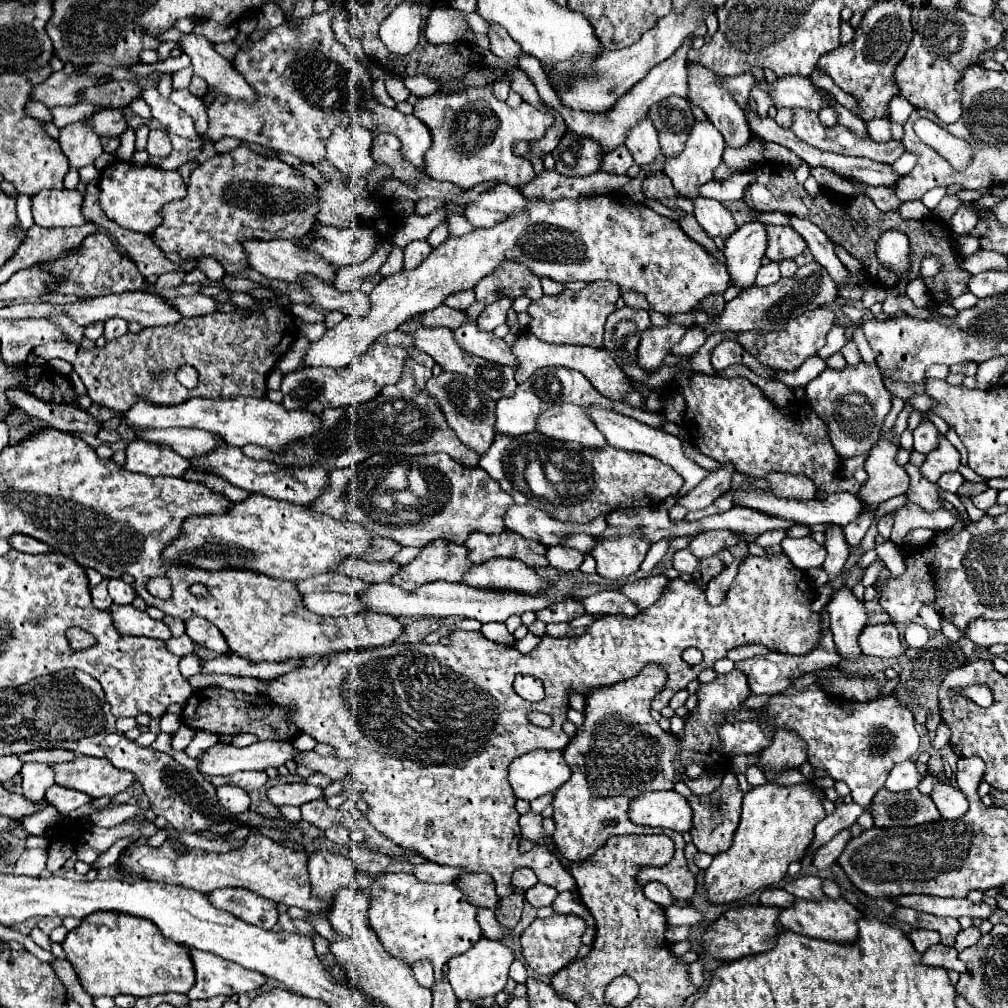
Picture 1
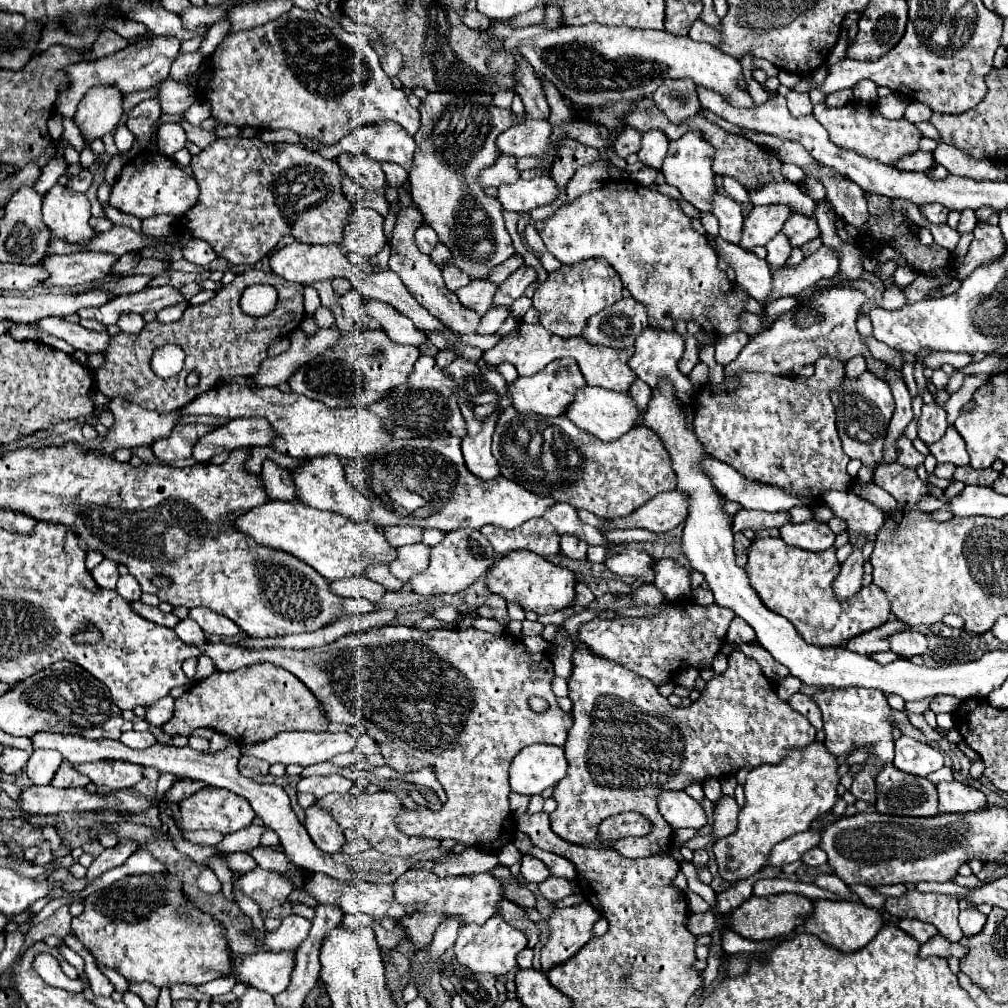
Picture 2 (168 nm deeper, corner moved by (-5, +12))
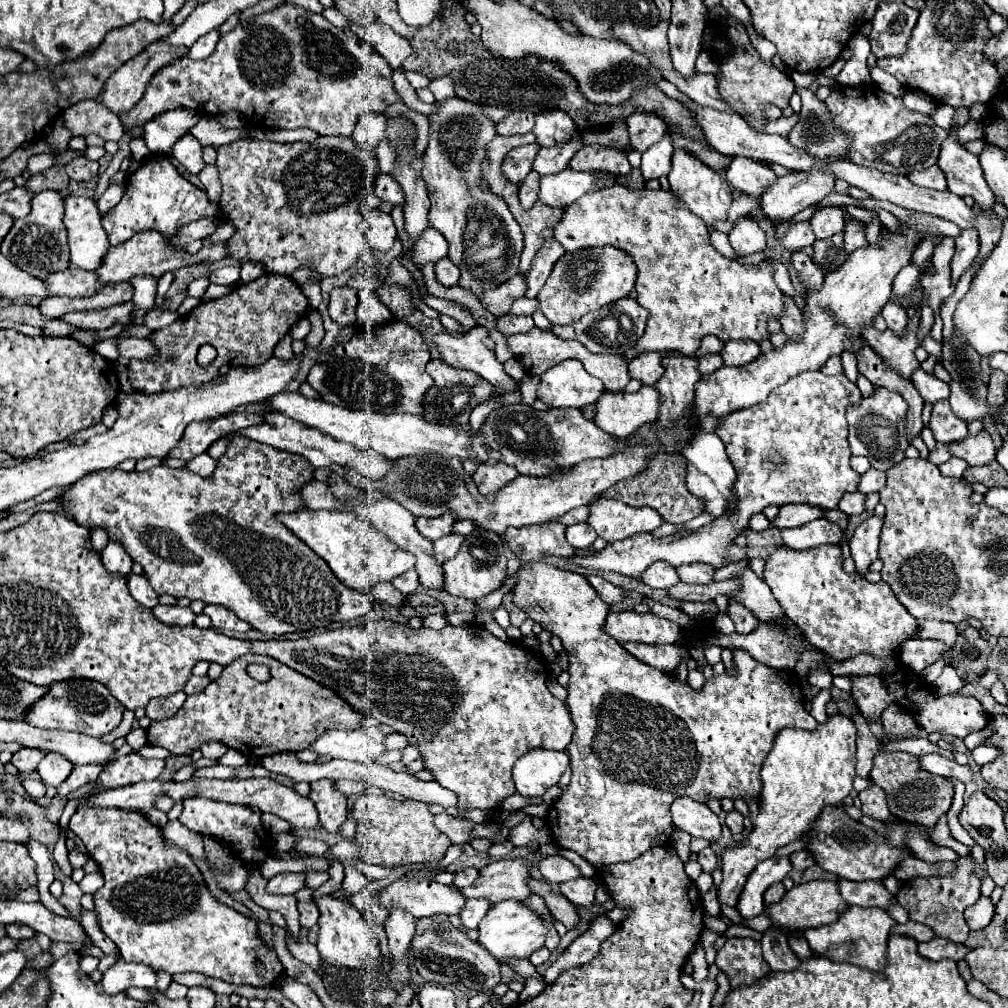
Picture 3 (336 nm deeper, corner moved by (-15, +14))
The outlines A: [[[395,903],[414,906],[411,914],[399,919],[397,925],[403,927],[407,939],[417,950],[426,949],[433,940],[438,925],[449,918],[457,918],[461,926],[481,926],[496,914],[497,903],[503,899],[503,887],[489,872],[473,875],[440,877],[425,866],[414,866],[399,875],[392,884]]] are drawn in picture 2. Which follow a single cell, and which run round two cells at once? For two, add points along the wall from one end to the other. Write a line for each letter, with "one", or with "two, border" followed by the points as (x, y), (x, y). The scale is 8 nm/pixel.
A: one

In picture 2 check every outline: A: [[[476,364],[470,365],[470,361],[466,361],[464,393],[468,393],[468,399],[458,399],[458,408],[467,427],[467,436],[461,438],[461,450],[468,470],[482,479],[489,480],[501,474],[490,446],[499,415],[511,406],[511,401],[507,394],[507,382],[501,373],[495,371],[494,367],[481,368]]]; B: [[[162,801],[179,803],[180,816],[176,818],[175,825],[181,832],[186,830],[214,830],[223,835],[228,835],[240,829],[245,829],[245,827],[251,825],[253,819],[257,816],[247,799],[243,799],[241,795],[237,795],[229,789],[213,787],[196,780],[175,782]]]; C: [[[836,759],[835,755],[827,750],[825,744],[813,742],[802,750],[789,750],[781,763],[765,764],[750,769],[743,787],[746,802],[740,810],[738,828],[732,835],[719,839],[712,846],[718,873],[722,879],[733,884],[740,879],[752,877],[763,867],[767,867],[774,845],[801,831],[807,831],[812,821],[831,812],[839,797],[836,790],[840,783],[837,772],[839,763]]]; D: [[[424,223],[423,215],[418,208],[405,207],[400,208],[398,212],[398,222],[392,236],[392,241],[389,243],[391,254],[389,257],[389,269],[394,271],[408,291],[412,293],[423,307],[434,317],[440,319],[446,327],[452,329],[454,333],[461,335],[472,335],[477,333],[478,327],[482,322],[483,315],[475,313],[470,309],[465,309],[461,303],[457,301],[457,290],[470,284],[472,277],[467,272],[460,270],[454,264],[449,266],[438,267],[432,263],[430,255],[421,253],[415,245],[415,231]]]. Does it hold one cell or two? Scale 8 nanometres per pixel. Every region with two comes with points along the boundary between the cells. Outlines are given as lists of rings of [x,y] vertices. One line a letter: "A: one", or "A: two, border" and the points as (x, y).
A: one
B: two, border (205, 784), (202, 788), (178, 802)
C: one
D: two, border (441, 268), (443, 283), (455, 293)

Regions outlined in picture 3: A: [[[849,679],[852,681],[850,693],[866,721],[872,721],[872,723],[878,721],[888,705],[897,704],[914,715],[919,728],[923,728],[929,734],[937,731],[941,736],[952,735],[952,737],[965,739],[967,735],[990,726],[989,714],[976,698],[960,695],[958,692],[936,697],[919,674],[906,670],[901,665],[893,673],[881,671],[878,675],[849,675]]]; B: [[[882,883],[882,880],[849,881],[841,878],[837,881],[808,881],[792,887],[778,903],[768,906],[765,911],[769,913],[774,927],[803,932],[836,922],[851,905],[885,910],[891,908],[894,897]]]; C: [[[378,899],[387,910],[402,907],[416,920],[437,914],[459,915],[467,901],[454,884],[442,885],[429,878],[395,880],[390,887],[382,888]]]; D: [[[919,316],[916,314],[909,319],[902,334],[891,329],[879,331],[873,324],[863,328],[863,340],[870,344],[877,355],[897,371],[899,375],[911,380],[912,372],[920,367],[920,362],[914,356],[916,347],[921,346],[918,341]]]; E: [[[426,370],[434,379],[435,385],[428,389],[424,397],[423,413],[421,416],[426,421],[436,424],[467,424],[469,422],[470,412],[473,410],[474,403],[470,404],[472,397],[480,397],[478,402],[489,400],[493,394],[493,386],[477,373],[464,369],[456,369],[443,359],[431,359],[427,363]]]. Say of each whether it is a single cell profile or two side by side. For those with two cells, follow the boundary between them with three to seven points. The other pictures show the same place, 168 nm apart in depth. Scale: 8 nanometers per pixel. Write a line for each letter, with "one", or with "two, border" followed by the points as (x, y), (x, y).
A: one
B: two, border (838, 879), (839, 894), (849, 905)
C: one
D: one
E: one

